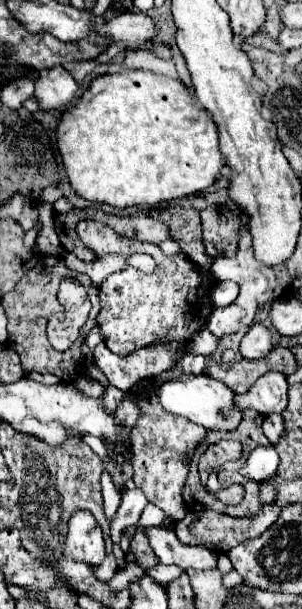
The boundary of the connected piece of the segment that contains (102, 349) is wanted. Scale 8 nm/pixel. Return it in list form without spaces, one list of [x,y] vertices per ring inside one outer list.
[[[162,343],[148,345],[130,353],[128,357],[114,355],[106,345],[98,345],[94,351],[94,359],[98,369],[108,377],[110,385],[118,387],[120,391],[128,391],[140,379],[156,377],[158,373],[176,365],[176,361],[187,353],[185,348],[172,353]]]

